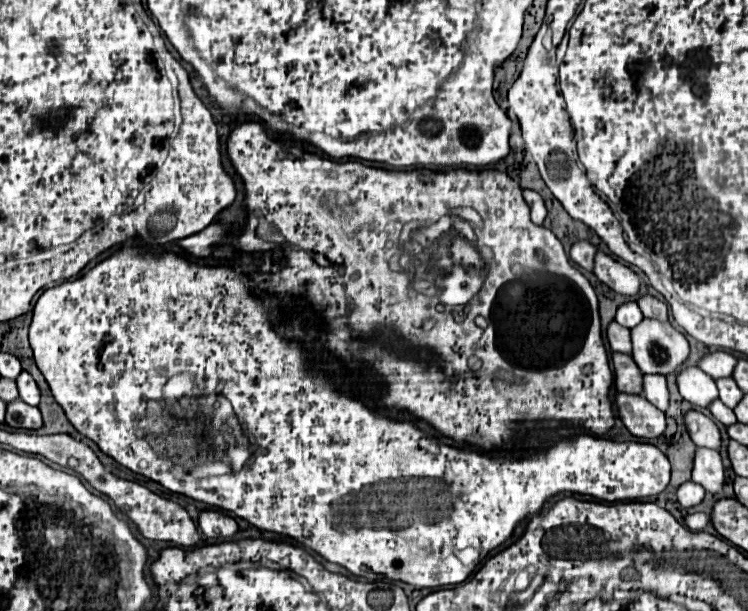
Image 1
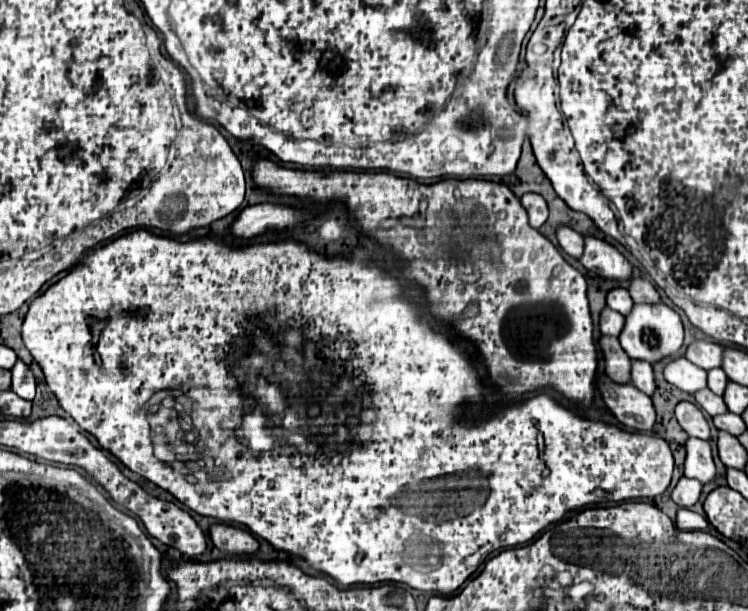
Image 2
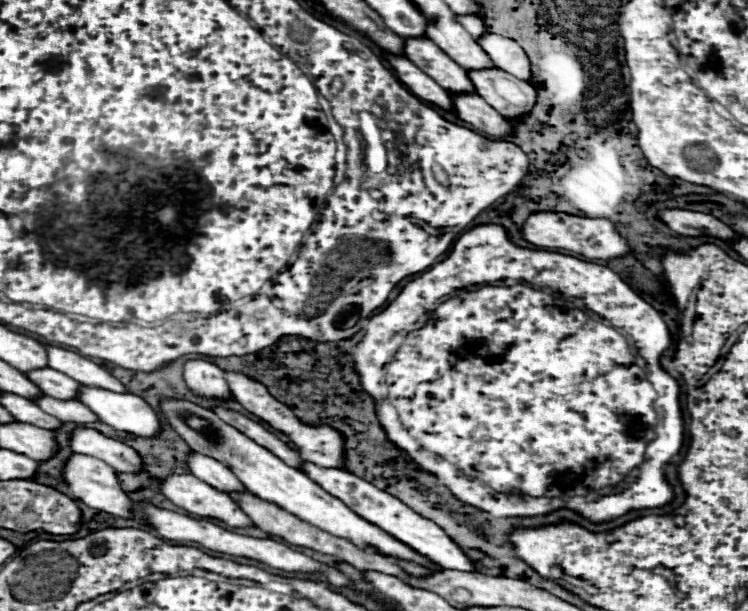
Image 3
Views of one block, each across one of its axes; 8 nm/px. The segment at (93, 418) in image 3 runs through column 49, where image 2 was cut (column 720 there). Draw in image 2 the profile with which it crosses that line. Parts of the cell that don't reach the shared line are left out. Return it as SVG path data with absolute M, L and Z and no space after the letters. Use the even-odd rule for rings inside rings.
M704 388L702 392L696 392L694 398L700 404L700 408L706 410L710 416L716 416L716 414L724 414L726 412L726 404L724 404L722 396L714 396L714 392L710 392L708 388Z

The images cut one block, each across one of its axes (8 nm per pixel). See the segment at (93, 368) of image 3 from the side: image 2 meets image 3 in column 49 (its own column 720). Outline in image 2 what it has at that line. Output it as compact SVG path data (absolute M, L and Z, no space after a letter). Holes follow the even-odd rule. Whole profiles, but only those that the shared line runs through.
M694 340L684 354L692 364L710 370L710 368L718 368L722 364L722 346L714 344L714 342L706 342L706 340Z

